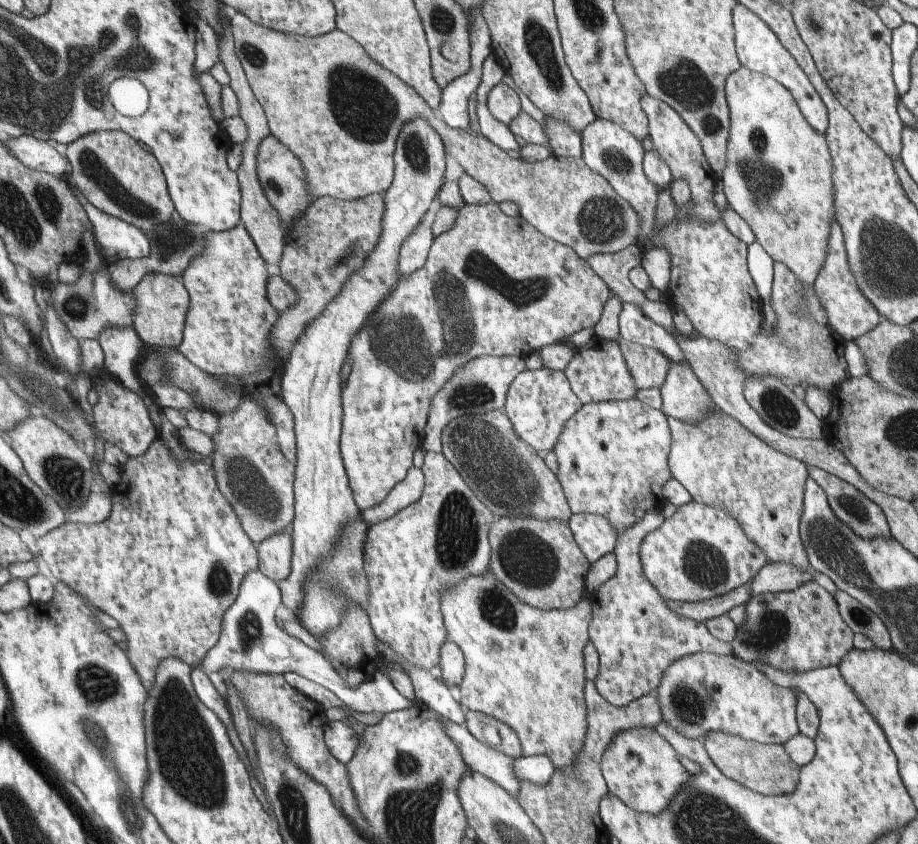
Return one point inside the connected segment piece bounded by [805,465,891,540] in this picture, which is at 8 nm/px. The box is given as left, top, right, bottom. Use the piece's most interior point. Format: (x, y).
(864, 518)

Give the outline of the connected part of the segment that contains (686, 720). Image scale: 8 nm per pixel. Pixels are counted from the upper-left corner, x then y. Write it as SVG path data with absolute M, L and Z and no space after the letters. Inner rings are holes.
M697 653L683 656L671 662L663 676L659 678L656 690L653 692L661 706L661 720L667 722L681 736L691 740L702 741L709 732L725 732L743 740L755 741L761 744L782 745L792 736L797 735L795 722L795 691L771 684L771 680L759 672L751 663L743 662L733 656L717 656L711 653Z

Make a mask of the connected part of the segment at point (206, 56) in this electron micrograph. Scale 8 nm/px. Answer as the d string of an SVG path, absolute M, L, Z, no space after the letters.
M201 18L194 20L194 45L195 62L193 74L199 77L203 71L208 71L218 62L218 48L216 34L213 29Z

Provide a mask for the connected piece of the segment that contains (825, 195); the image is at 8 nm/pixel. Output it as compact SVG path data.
M739 67L727 76L724 82L724 96L727 103L729 114L729 132L726 144L725 168L719 177L722 182L723 194L725 200L735 213L737 213L748 225L763 250L772 258L772 262L781 262L785 268L789 268L789 272L795 274L795 278L801 284L811 285L819 268L823 266L825 254L827 254L827 236L829 236L829 228L831 224L836 222L836 210L833 210L833 184L831 184L831 156L827 150L827 143L824 134L819 134L817 130L813 130L807 120L801 116L801 111L797 108L797 103L793 100L793 95L789 94L779 82L771 80L764 74L751 71L745 67Z

